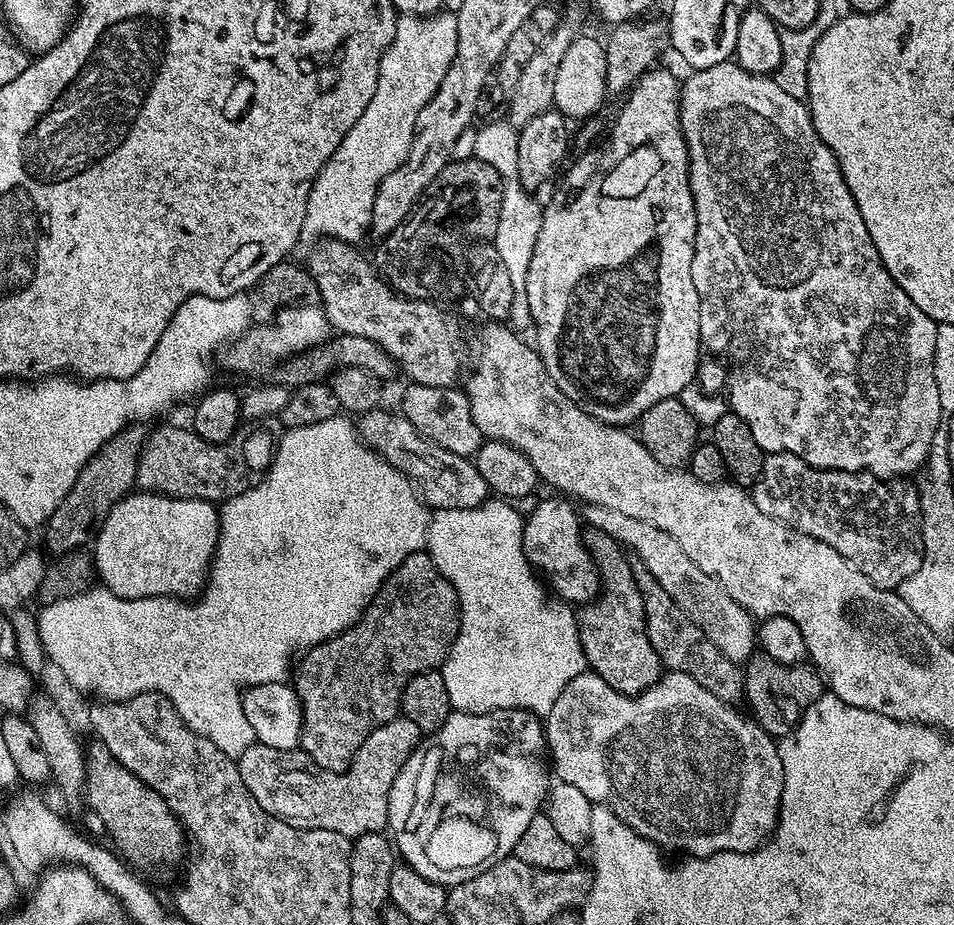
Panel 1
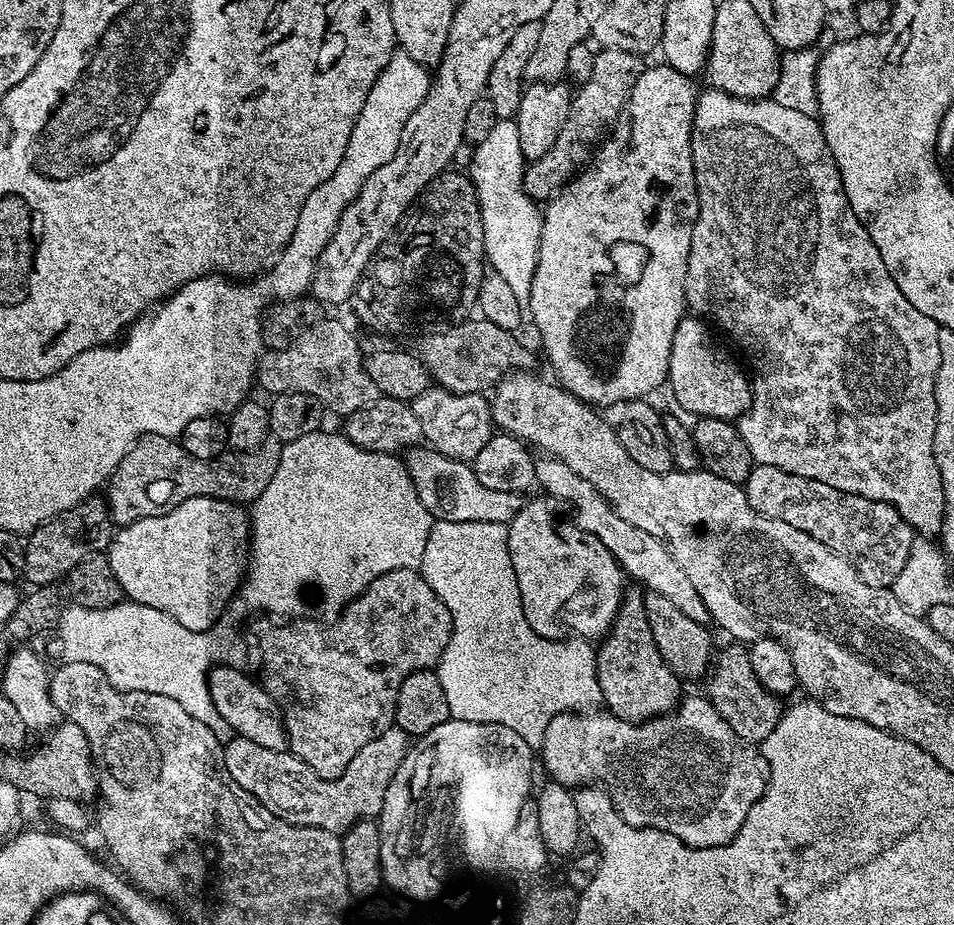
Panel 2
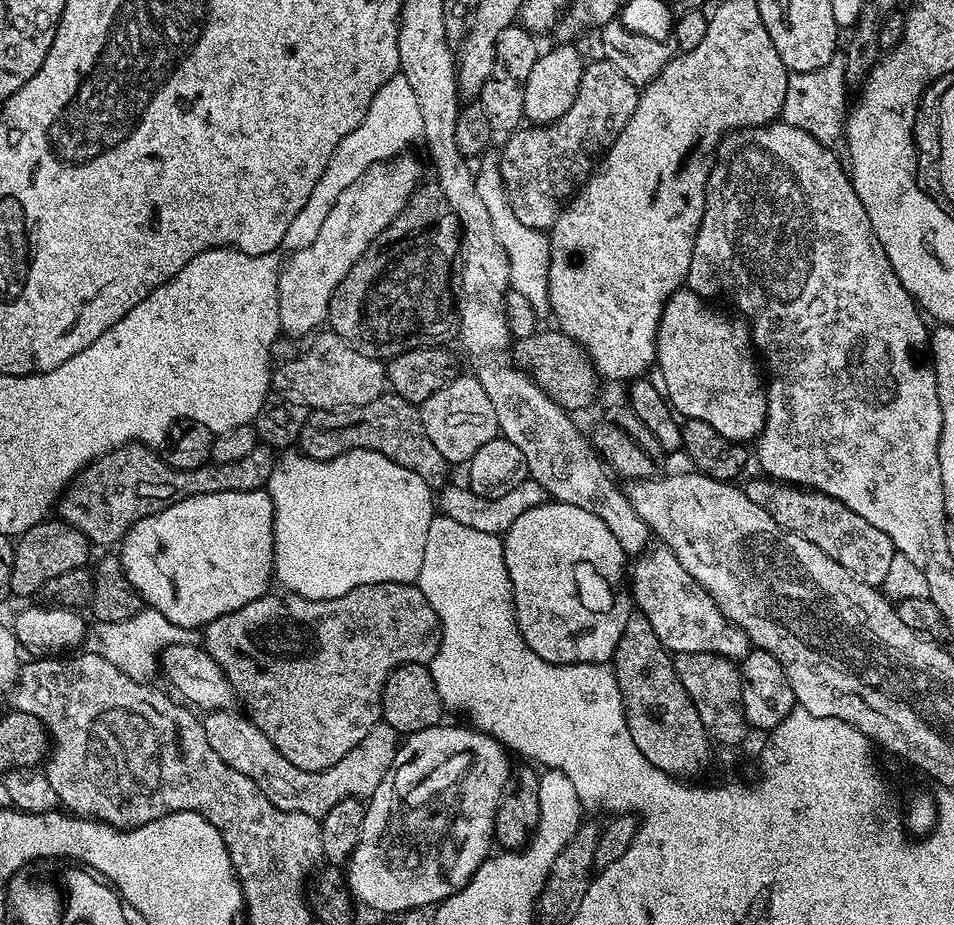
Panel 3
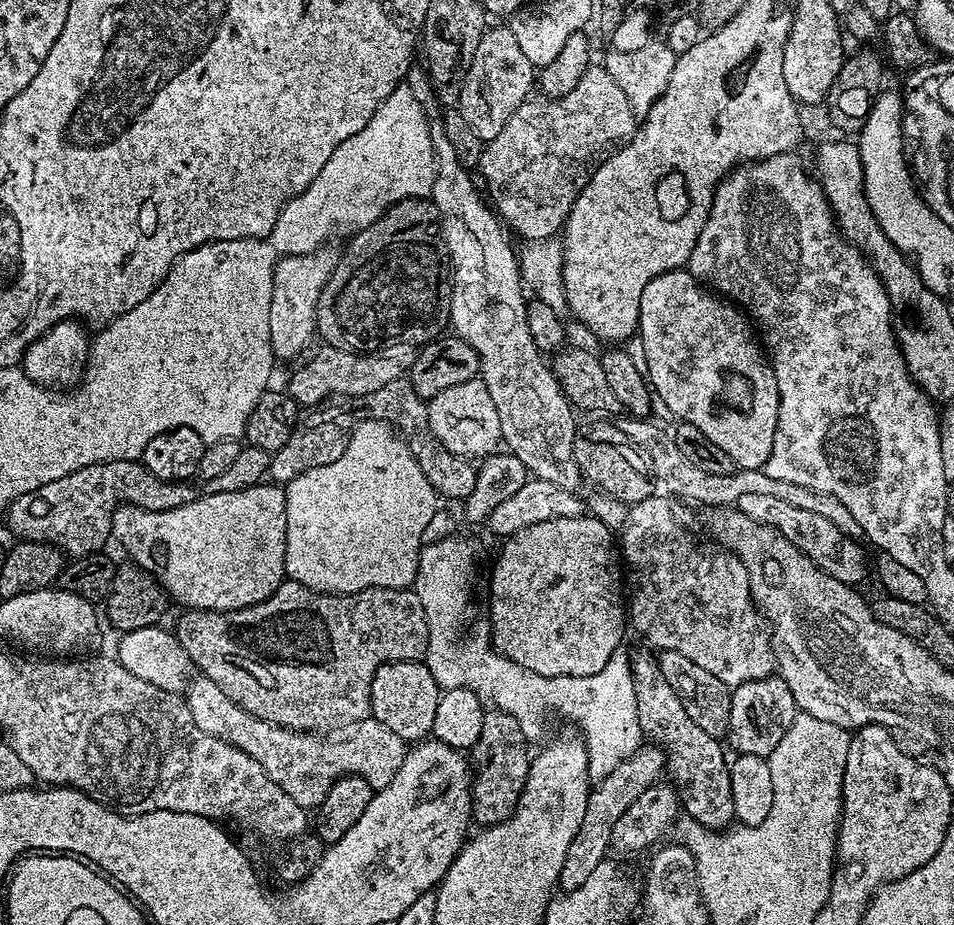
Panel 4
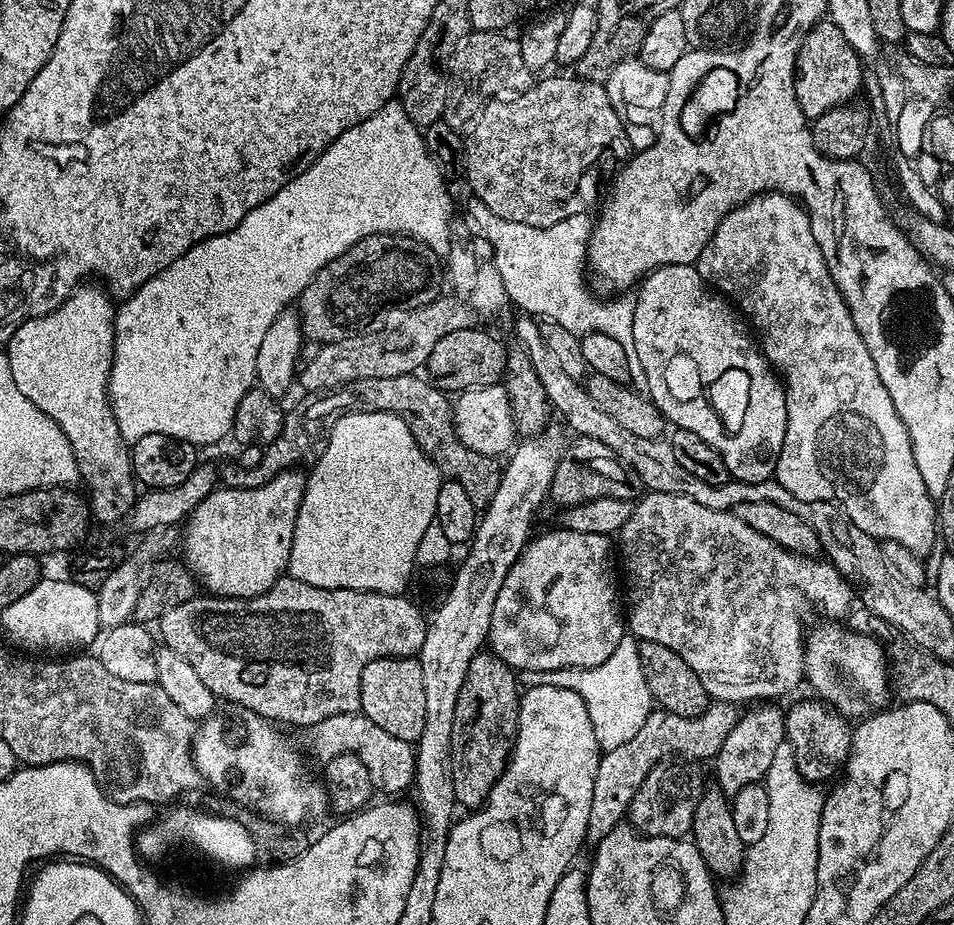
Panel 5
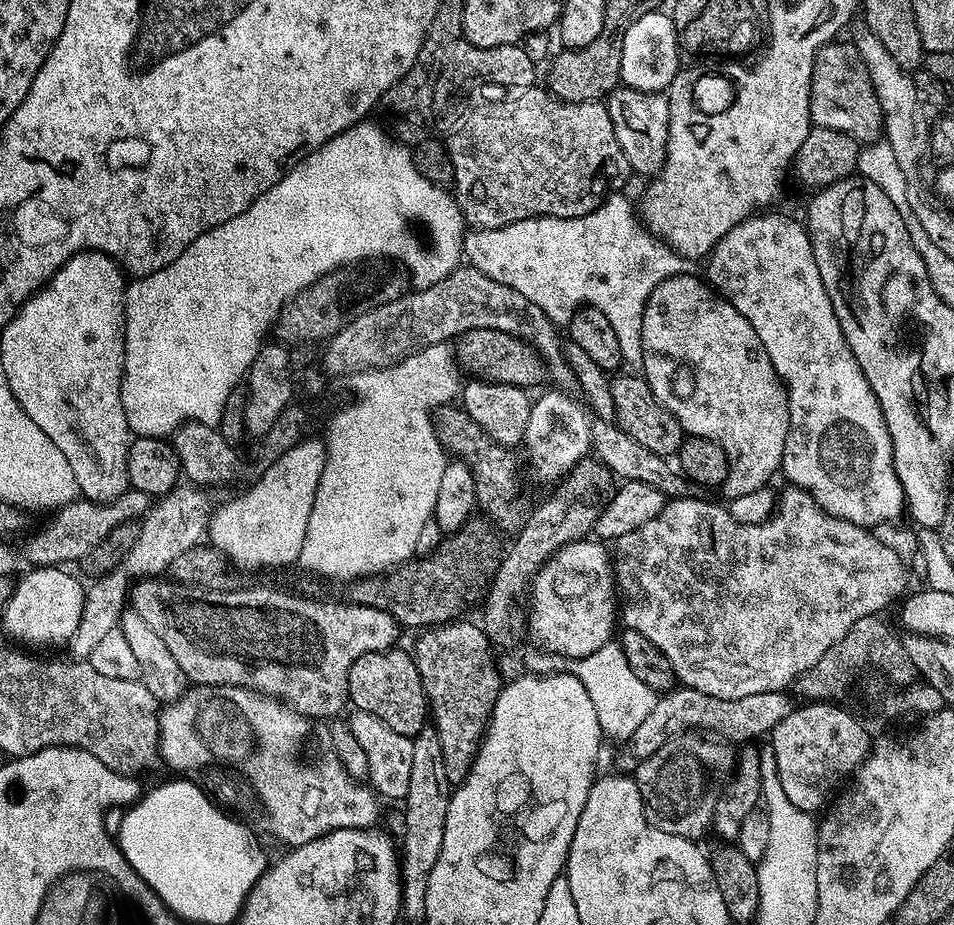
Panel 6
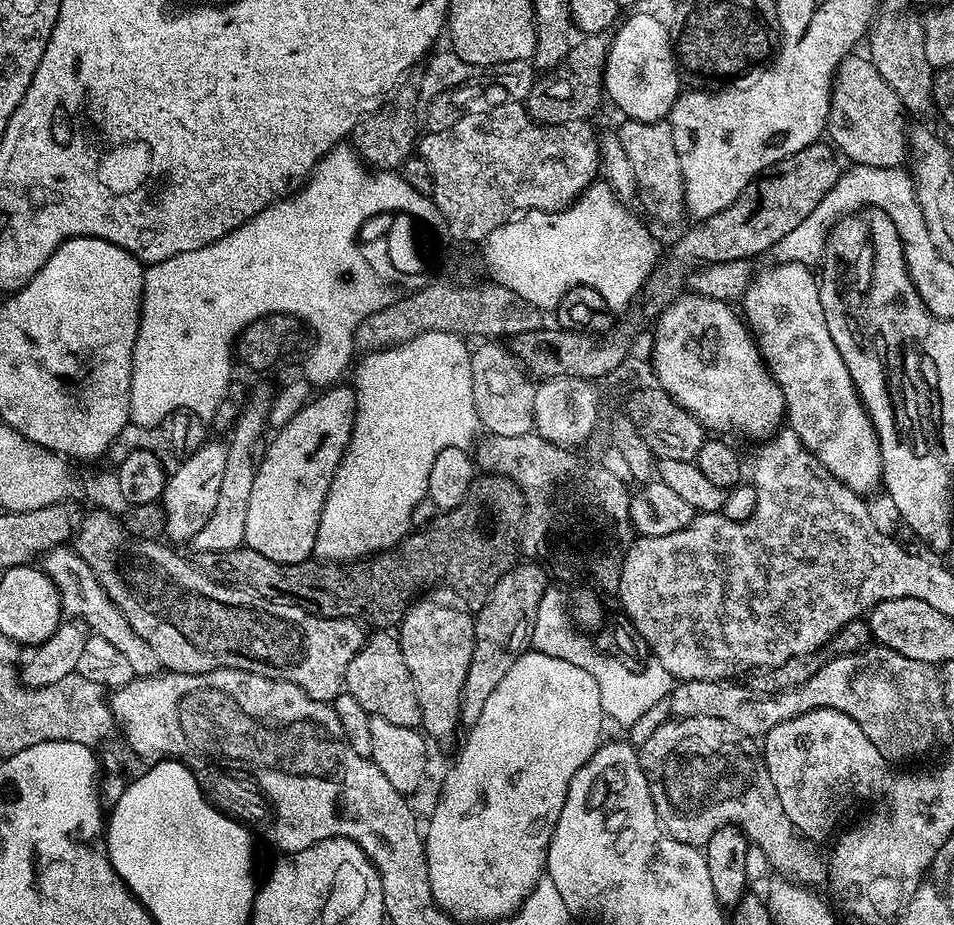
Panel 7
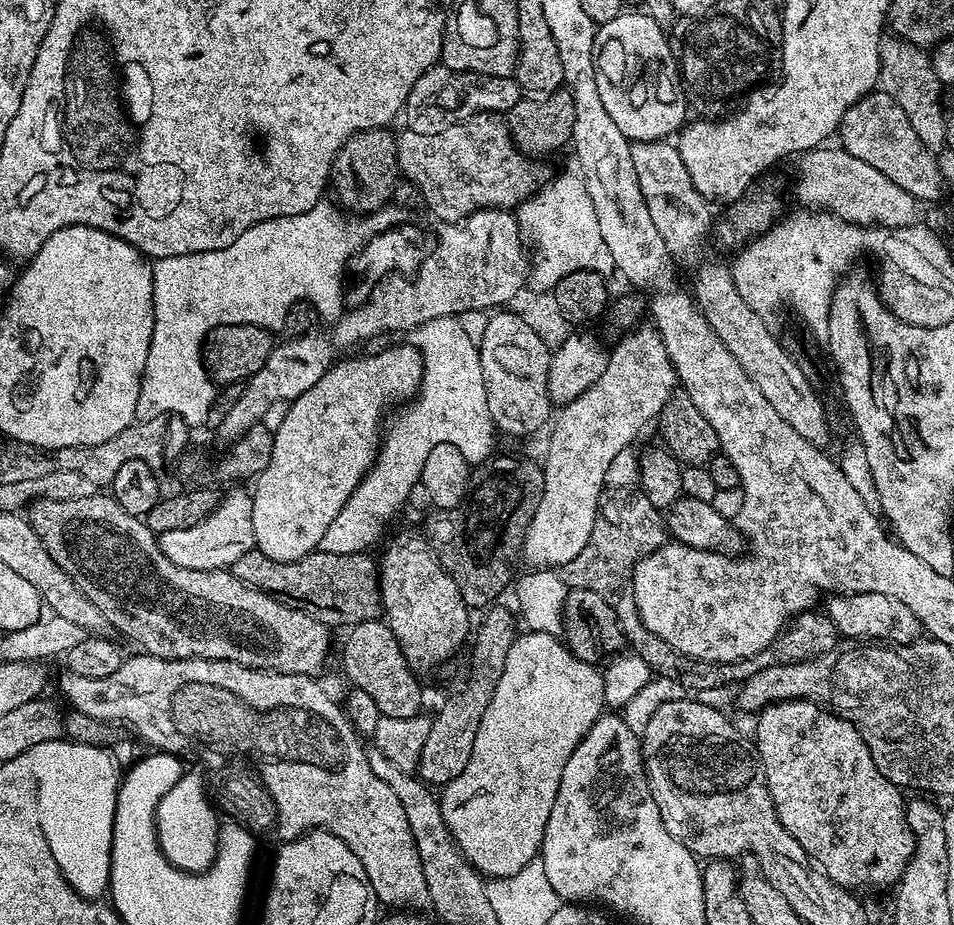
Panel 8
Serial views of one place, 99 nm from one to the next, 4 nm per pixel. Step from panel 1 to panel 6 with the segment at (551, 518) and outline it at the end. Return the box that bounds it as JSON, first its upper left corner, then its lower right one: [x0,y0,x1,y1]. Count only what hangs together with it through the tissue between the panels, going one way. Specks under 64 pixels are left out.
[526,538,618,658]

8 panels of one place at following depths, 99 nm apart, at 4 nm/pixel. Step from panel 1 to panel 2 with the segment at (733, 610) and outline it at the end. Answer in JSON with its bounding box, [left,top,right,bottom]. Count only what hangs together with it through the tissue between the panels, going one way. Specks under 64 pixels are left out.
[536,455,710,625]

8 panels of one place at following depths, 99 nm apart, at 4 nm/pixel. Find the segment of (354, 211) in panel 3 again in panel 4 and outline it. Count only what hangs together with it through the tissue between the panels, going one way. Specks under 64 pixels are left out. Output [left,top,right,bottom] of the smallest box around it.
[270,246,337,361]

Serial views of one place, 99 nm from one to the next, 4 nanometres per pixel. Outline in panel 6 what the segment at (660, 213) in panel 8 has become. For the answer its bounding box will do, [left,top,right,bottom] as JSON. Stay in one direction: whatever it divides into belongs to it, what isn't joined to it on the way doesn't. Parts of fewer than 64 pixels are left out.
[606,86,670,178]

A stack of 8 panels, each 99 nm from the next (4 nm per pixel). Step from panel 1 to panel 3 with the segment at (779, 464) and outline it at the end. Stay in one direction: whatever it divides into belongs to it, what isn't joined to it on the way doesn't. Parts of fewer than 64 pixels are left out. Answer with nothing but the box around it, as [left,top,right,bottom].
[742,478,898,589]

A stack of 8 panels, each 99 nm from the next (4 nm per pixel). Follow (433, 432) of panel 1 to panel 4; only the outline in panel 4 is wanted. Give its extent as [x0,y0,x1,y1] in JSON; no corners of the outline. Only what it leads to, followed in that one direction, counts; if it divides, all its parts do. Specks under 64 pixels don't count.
[427,378,501,462]

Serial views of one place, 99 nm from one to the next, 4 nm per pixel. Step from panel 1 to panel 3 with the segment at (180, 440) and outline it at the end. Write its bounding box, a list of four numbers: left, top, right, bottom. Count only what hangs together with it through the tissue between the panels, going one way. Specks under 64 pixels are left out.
[58,442,273,546]

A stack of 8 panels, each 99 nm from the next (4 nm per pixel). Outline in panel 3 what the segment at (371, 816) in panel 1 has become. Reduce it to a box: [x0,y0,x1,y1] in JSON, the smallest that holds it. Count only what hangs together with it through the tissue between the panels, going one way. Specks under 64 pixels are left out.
[202,710,398,818]

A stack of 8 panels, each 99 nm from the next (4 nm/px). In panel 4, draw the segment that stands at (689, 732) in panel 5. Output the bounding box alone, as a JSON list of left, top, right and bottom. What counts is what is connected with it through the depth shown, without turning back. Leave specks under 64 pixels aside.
[559,746,665,892]

